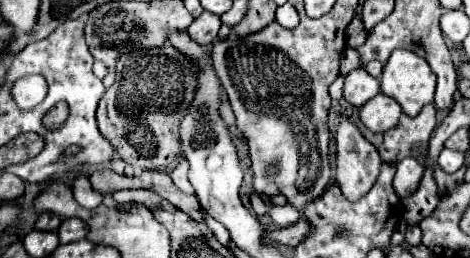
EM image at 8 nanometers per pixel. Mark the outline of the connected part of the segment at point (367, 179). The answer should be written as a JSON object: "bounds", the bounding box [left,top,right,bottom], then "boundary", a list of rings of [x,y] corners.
{"bounds":[335,121,383,201],"boundary":[[[351,121],[339,123],[335,139],[339,151],[337,171],[341,193],[349,201],[357,201],[377,181],[383,161],[377,149],[359,133]]]}

